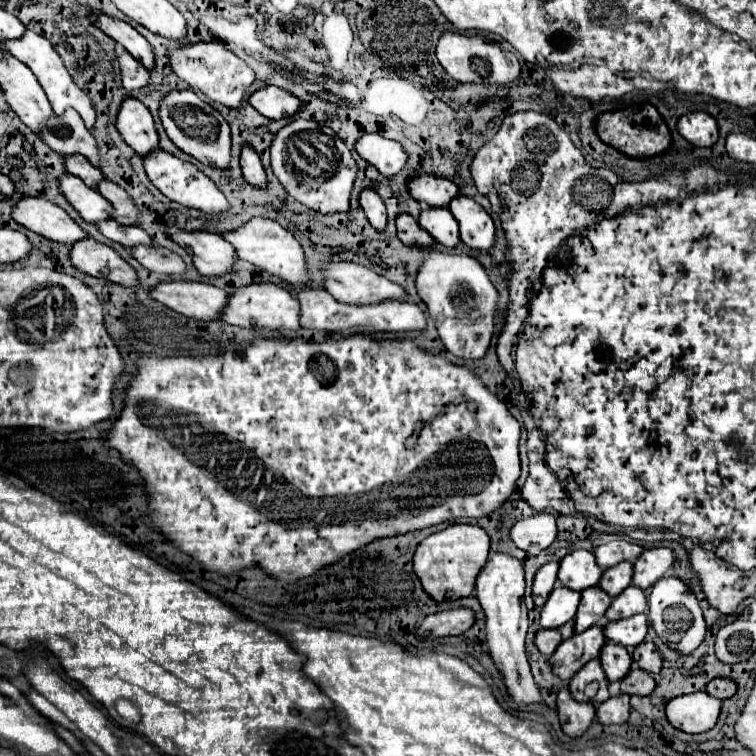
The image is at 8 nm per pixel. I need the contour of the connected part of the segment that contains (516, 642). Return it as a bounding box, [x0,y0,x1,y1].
[477,552,543,704]

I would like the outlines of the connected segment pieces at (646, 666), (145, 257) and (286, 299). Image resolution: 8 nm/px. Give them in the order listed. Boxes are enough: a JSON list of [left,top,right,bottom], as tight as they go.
[[633,642,663,674],[133,246,187,276],[221,284,301,332]]

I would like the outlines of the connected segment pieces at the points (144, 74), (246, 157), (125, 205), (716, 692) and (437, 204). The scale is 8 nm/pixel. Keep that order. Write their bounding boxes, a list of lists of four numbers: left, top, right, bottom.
[[119,54,151,92],[241,148,267,188],[99,180,139,226],[705,678,737,700],[409,174,459,208]]

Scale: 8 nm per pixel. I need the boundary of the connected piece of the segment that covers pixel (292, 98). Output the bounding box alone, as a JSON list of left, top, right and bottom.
[249,86,301,120]

